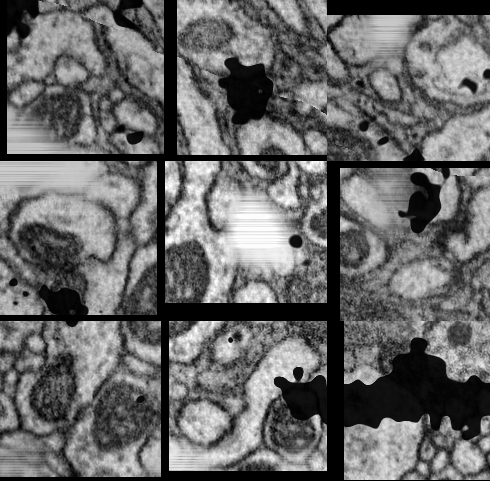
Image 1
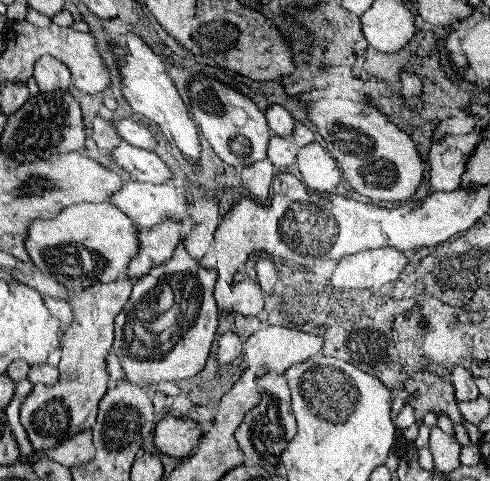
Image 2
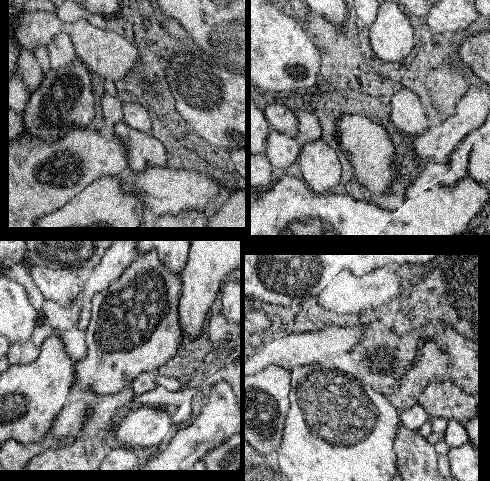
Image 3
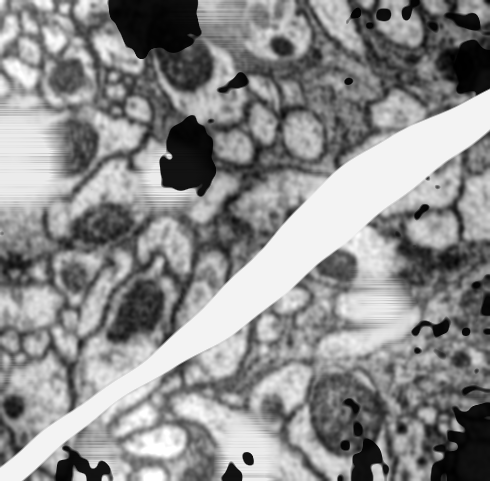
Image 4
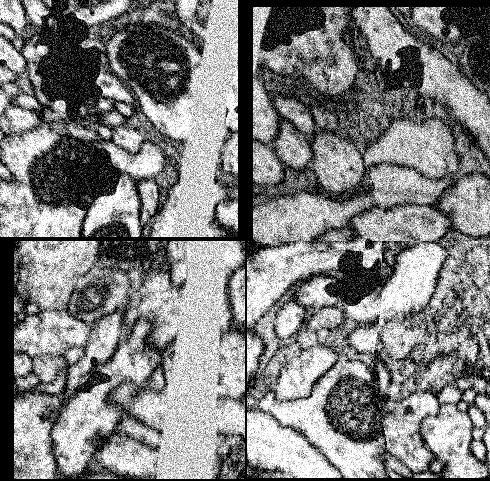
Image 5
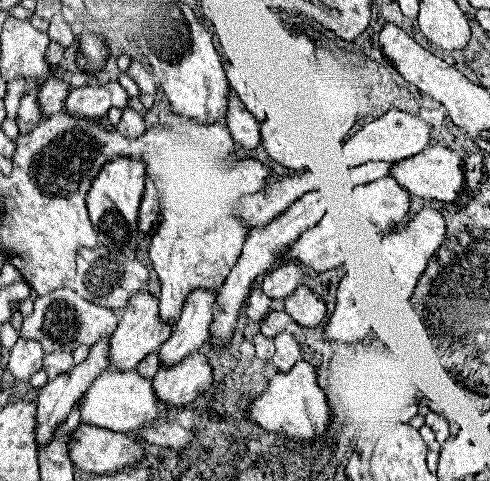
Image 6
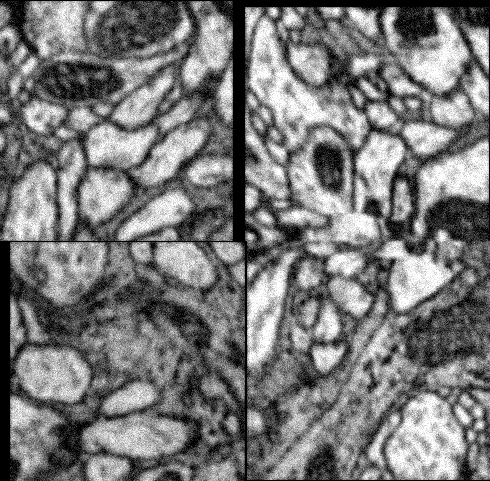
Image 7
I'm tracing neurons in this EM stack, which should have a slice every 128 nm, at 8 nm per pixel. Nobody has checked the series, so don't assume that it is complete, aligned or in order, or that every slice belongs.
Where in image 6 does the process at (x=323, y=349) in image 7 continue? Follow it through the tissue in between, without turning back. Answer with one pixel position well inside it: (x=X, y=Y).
(x=297, y=407)

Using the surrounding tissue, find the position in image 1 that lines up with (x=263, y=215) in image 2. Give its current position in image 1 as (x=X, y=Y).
(x=285, y=213)

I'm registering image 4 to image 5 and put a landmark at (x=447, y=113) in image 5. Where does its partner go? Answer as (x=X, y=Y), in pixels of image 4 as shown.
(x=415, y=100)

